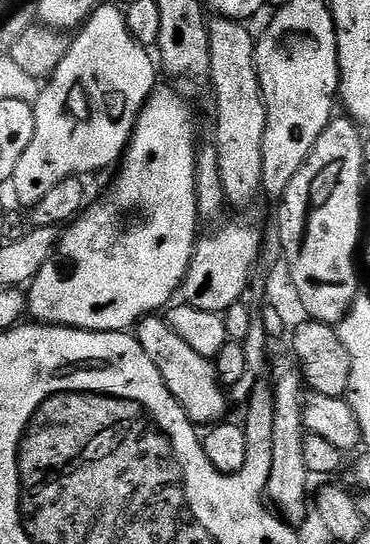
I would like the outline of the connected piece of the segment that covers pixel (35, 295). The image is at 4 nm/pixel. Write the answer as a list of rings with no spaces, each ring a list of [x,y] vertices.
[[[159,86],[146,100],[134,131],[130,134],[130,144],[120,160],[120,166],[113,176],[105,196],[87,207],[77,219],[73,220],[61,232],[57,248],[49,261],[42,266],[40,273],[28,287],[28,315],[31,320],[55,327],[75,327],[81,331],[130,331],[138,320],[161,312],[171,302],[173,295],[179,294],[182,282],[186,280],[186,270],[190,268],[190,259],[194,255],[194,245],[200,238],[200,220],[198,218],[198,194],[194,188],[194,175],[198,171],[199,144],[194,144],[194,115],[188,108],[182,107],[183,96],[173,86]]]

